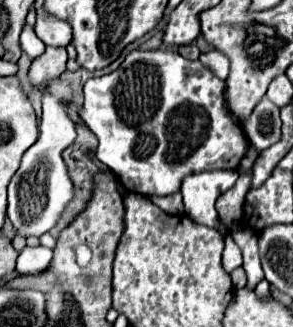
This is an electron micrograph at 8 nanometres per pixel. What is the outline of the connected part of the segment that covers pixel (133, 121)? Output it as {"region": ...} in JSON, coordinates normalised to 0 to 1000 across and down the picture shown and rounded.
{"region":[[[563,138],[543,144],[543,150],[522,150],[522,156],[461,150],[427,174],[427,187],[406,199],[406,211],[392,211],[372,229],[352,229],[352,235],[304,242],[290,254],[290,315],[283,315],[283,333],[270,339],[270,358],[324,407],[324,419],[338,425],[331,486],[358,511],[379,517],[379,529],[427,566],[433,584],[474,590],[474,596],[584,596],[584,590],[611,584],[618,547],[631,535],[645,535],[645,529],[720,523],[720,517],[782,517],[782,523],[809,523],[816,517],[816,498],[843,468],[850,431],[829,413],[829,401],[816,388],[802,388],[802,376],[788,376],[788,352],[775,352],[775,333],[768,333],[768,291],[761,284],[768,284],[768,248],[754,248],[741,229],[727,229],[686,187],[645,187],[645,180],[618,174],[604,162],[604,150],[563,144]]]}

